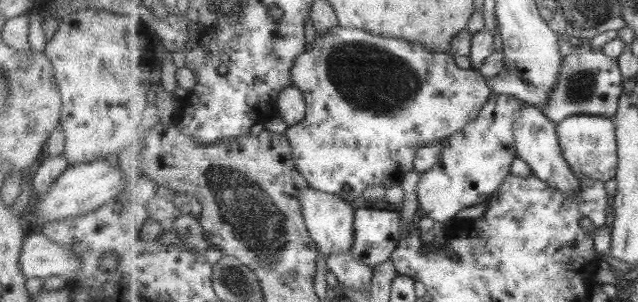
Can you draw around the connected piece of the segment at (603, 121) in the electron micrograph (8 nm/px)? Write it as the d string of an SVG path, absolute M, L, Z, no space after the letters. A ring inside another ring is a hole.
M571 116L557 124L557 133L565 159L579 178L597 178L599 181L617 179L618 139L615 119L597 116Z

